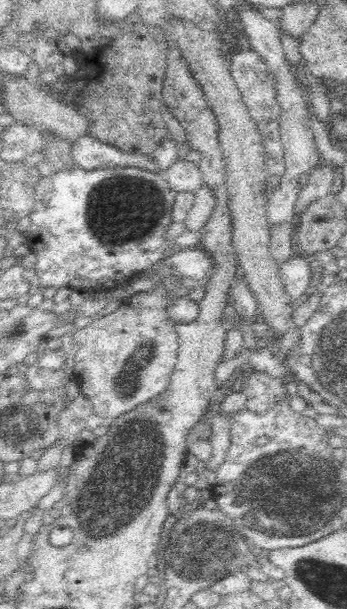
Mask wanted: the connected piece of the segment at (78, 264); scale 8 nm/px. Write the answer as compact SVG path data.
M127 167L94 171L86 171L81 168L63 169L62 171L54 171L51 176L41 178L34 190L34 207L29 215L32 223L30 224L30 229L26 233L28 248L35 253L35 258L37 260L36 272L38 272L38 278L40 278L41 290L69 287L76 291L109 292L116 286L121 286L121 284L130 284L133 279L136 279L138 274L142 274L145 270L152 270L159 266L162 261L171 256L178 248L174 238L165 237L168 228L173 223L172 210L177 195L178 192L169 186L163 174L158 175L138 168Z

